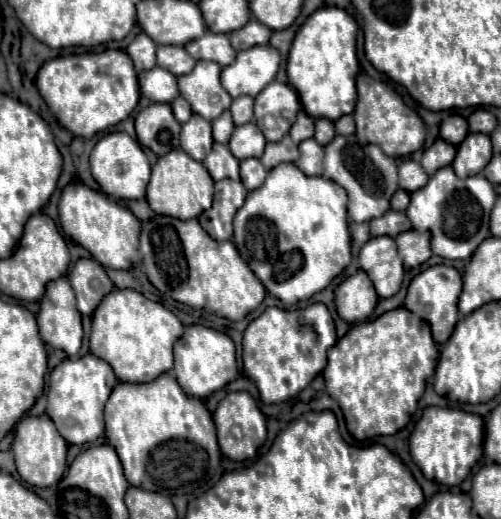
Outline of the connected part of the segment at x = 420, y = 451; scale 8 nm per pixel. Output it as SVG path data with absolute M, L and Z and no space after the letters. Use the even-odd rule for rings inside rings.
M427 407L417 421L409 449L413 461L419 465L423 475L441 485L459 485L471 473L471 467L483 455L483 419L475 413L447 407Z

